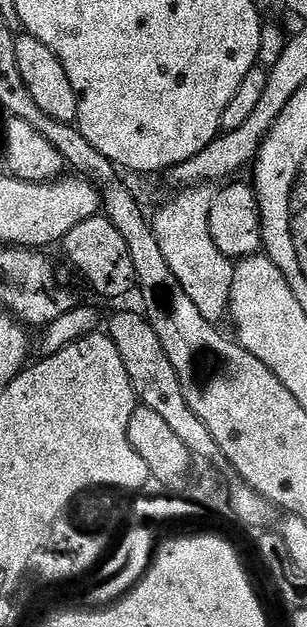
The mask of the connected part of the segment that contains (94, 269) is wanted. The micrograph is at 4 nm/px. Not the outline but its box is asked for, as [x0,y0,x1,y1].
[60,214,136,301]

